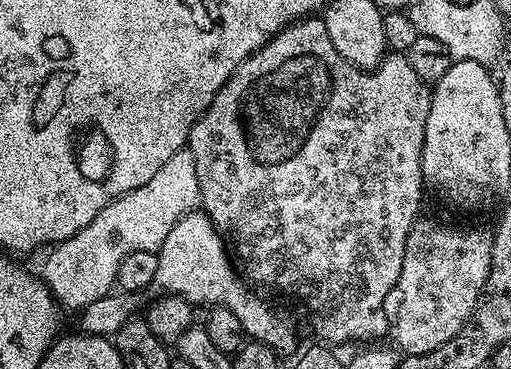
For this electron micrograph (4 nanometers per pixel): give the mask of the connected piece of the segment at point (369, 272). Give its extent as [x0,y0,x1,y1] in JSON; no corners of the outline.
[187,16,430,343]

